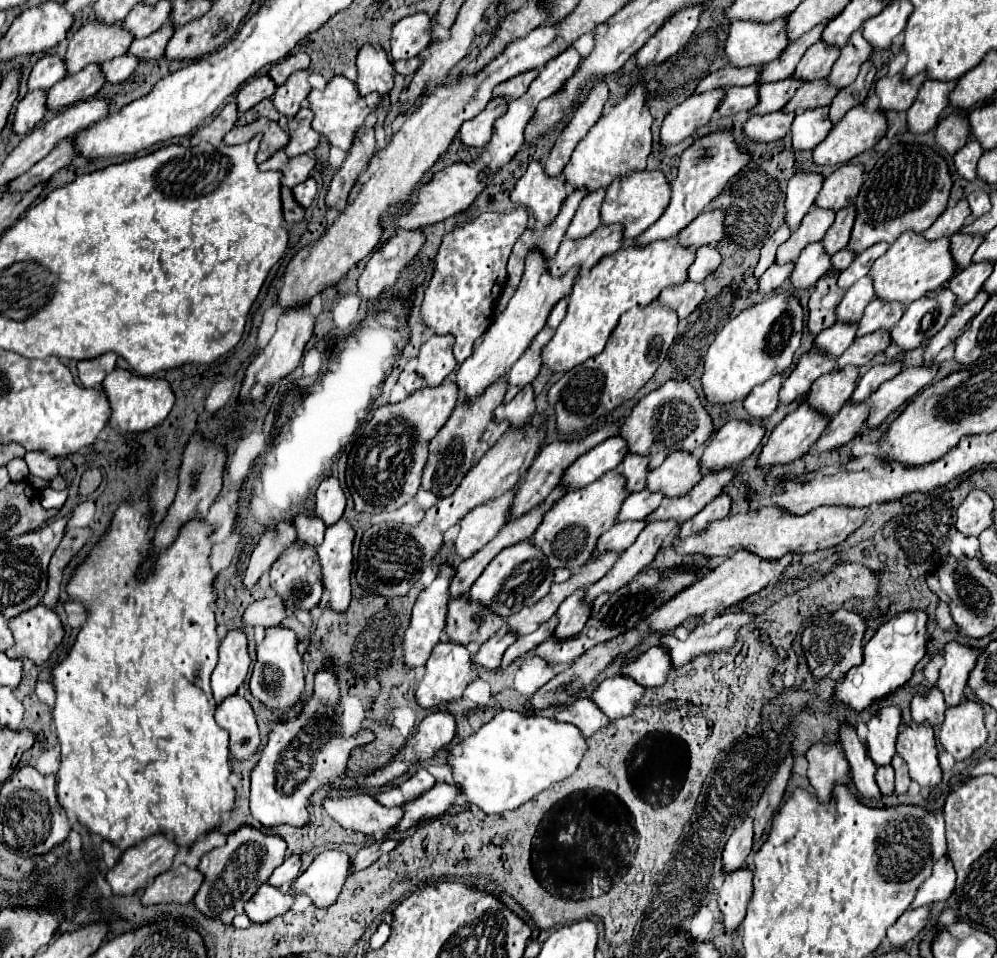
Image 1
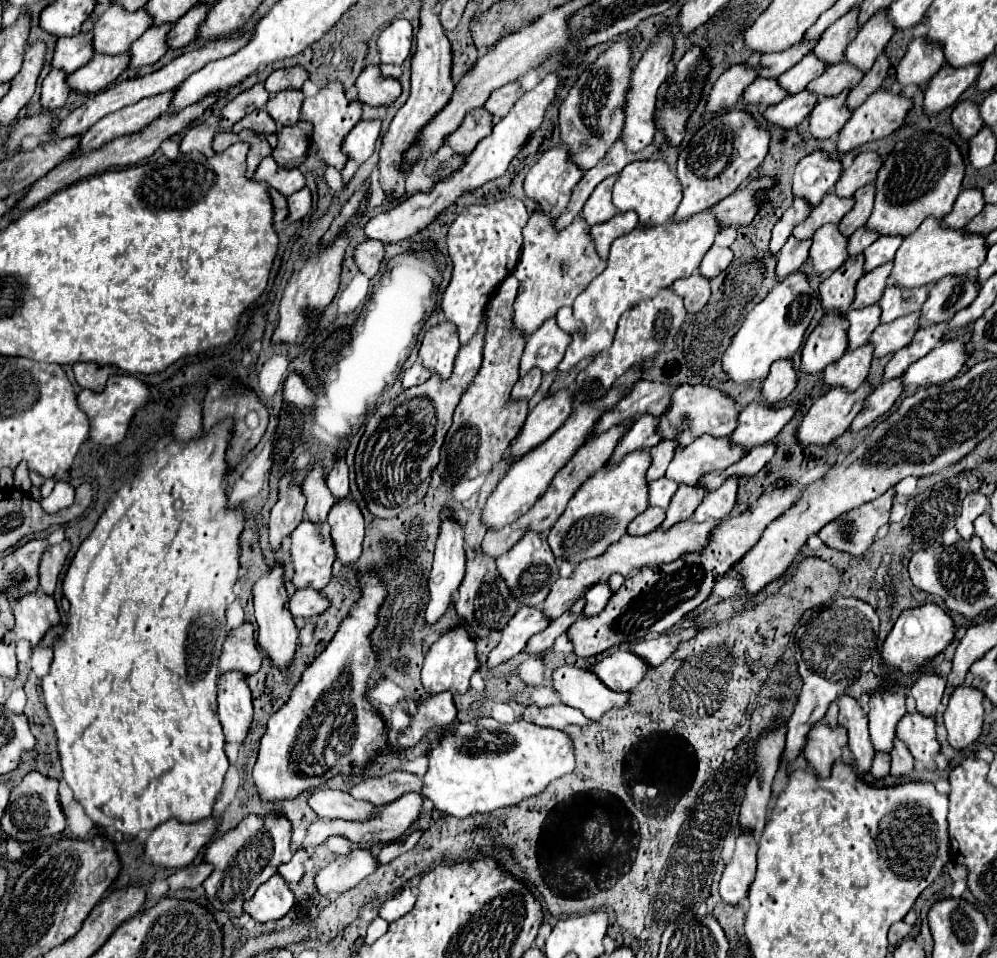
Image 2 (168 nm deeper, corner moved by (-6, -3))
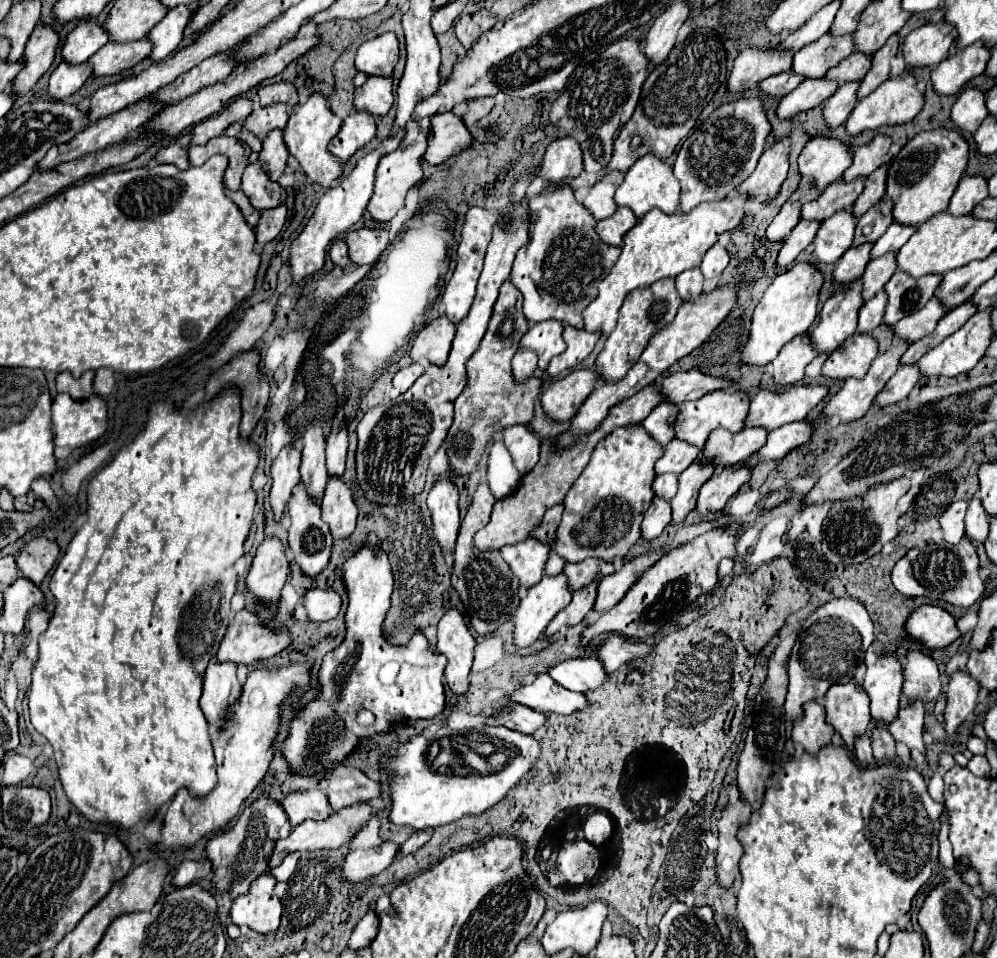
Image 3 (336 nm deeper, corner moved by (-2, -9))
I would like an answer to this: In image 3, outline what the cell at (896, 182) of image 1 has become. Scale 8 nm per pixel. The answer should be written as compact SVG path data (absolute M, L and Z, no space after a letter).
M952 129L922 131L912 137L900 153L892 159L886 179L886 197L894 201L894 221L900 225L922 225L932 215L946 211L958 181L962 179L968 163L968 143Z

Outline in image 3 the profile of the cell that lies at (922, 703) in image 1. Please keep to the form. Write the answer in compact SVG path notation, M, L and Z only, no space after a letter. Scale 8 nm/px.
M910 651L904 665L904 687L902 695L908 703L924 701L932 703L940 695L938 665L930 655Z

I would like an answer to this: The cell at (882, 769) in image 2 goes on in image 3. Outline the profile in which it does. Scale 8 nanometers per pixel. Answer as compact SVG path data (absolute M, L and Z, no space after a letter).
M864 735L864 737L858 737L858 739L856 739L856 749L854 749L854 753L856 753L856 759L858 759L858 763L860 763L862 767L868 767L870 763L874 763L874 755L872 755L872 741L870 741L870 737L868 737L868 735Z

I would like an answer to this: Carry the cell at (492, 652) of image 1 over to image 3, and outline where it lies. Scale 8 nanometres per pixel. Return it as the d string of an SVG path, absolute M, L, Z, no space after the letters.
M544 577L540 585L534 585L526 597L520 601L514 615L514 645L518 649L530 647L548 623L562 611L572 597L572 591L566 589L566 577Z

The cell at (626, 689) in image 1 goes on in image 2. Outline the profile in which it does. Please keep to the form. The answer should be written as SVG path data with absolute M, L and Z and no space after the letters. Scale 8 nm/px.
M572 665L554 669L552 685L564 705L580 709L592 721L600 719L608 709L628 703L628 693L610 691L592 673Z

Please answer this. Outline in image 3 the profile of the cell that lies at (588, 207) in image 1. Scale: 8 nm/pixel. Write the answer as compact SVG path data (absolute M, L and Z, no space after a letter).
M612 171L608 173L604 179L600 179L598 183L594 183L584 199L584 207L592 213L592 217L596 221L608 219L614 211L616 211L616 203L614 203L614 193L618 189L618 185L622 183L624 173L620 171Z

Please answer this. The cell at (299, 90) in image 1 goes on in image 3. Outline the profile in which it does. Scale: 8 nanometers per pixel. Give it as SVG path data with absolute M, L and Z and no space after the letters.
M276 103L276 105L268 105L268 107L258 107L250 113L250 117L244 121L246 129L250 129L252 133L264 137L268 135L272 129L284 129L288 123L288 105L284 103Z

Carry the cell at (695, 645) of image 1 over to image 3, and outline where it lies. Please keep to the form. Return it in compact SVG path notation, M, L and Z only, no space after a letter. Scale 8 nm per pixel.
M616 635L616 637L610 637L604 641L604 645L596 651L596 657L600 661L604 659L604 667L608 669L608 673L612 673L630 661L646 657L652 651L654 651L654 647L648 643L634 643L634 641L628 641L624 637Z

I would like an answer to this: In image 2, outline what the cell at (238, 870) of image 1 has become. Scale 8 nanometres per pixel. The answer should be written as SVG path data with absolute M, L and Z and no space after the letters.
M250 813L238 823L238 827L228 831L224 837L214 839L204 853L204 861L212 863L214 871L202 883L206 889L206 897L212 901L212 905L216 909L242 915L242 903L250 899L256 889L276 873L280 863L292 857L290 839L292 825L282 813L272 813L266 817Z

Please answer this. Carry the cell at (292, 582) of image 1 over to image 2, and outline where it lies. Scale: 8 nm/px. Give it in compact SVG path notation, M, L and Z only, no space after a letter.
M304 519L300 527L292 531L290 553L294 563L294 585L298 589L312 587L322 591L332 577L332 563L336 559L328 523Z

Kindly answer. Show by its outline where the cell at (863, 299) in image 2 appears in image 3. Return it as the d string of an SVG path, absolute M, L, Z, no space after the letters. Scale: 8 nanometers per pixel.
M888 253L888 257L880 257L876 261L870 261L864 277L862 277L862 297L864 301L870 301L880 289L884 289L884 285L888 283L888 279L896 273L896 259L892 253Z

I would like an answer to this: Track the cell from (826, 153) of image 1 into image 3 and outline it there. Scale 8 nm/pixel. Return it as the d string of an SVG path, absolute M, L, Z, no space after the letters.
M904 71L904 75L884 81L876 91L872 91L868 97L858 101L858 105L854 107L854 111L850 113L850 117L846 121L846 131L848 131L850 137L856 137L856 135L864 133L866 129L876 131L876 129L880 129L884 125L908 123L920 113L922 105L924 105L924 93L916 89L914 77L908 71Z

